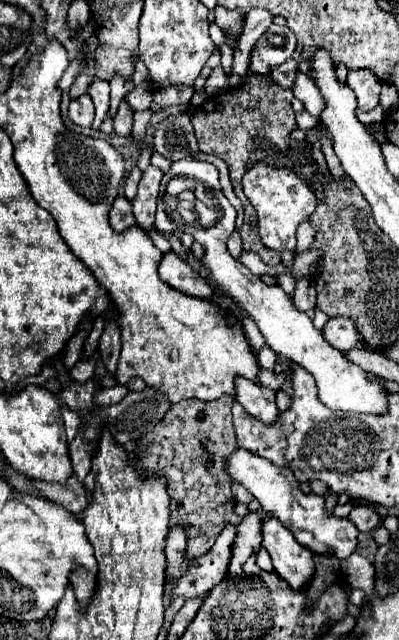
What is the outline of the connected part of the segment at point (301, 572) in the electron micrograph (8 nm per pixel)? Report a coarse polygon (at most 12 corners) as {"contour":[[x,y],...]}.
{"contour":[[272,515],[262,547],[290,587],[314,575],[314,555]]}

